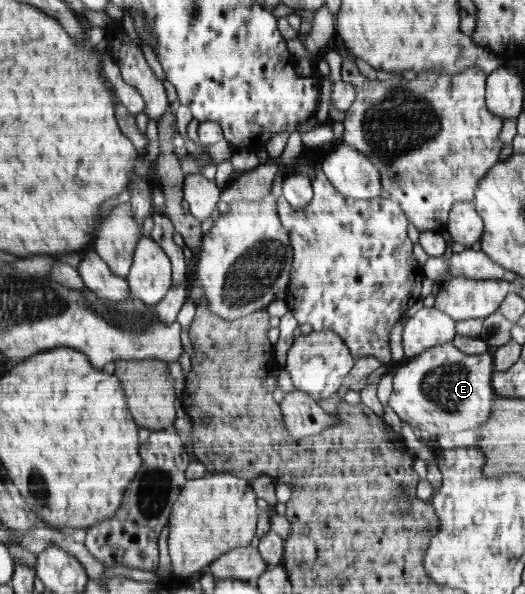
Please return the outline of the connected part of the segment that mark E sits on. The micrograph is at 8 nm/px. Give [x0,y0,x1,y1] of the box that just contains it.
[389,342,496,440]

